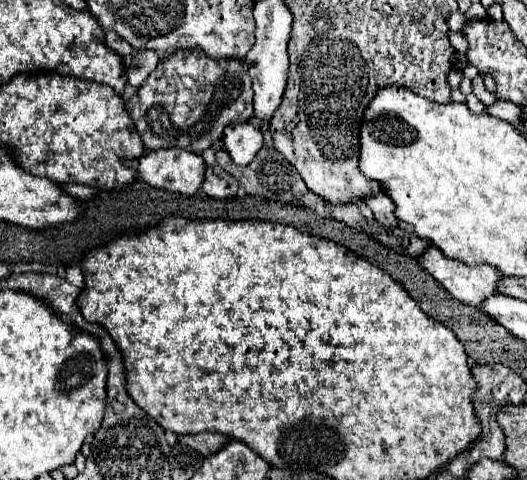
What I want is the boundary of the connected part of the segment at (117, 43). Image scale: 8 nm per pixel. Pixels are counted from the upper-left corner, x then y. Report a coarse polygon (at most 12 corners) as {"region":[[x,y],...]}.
{"region":[[106,29],[106,45],[118,55],[134,51],[116,31]]}

